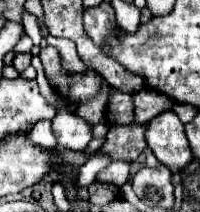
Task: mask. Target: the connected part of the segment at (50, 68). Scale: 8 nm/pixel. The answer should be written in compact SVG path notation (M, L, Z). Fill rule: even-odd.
M55 47L41 49L39 57L41 57L45 75L47 75L49 83L53 85L53 89L57 89L71 103L81 103L81 101L93 97L103 83L103 77L91 69L87 69L83 75L73 75L73 73L63 71L59 51Z

